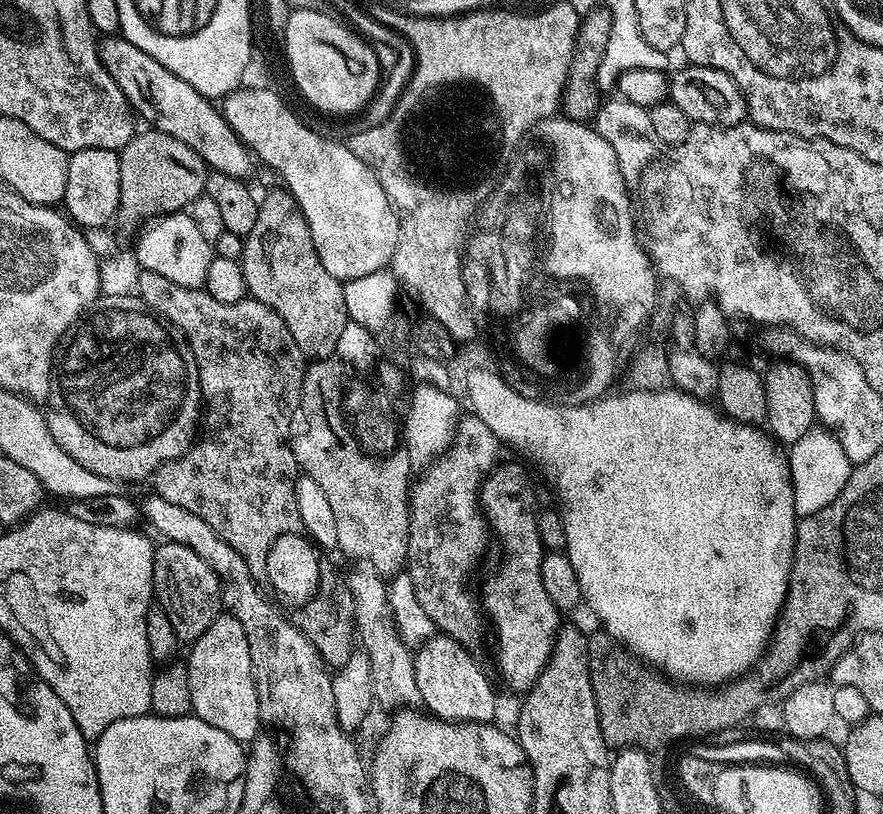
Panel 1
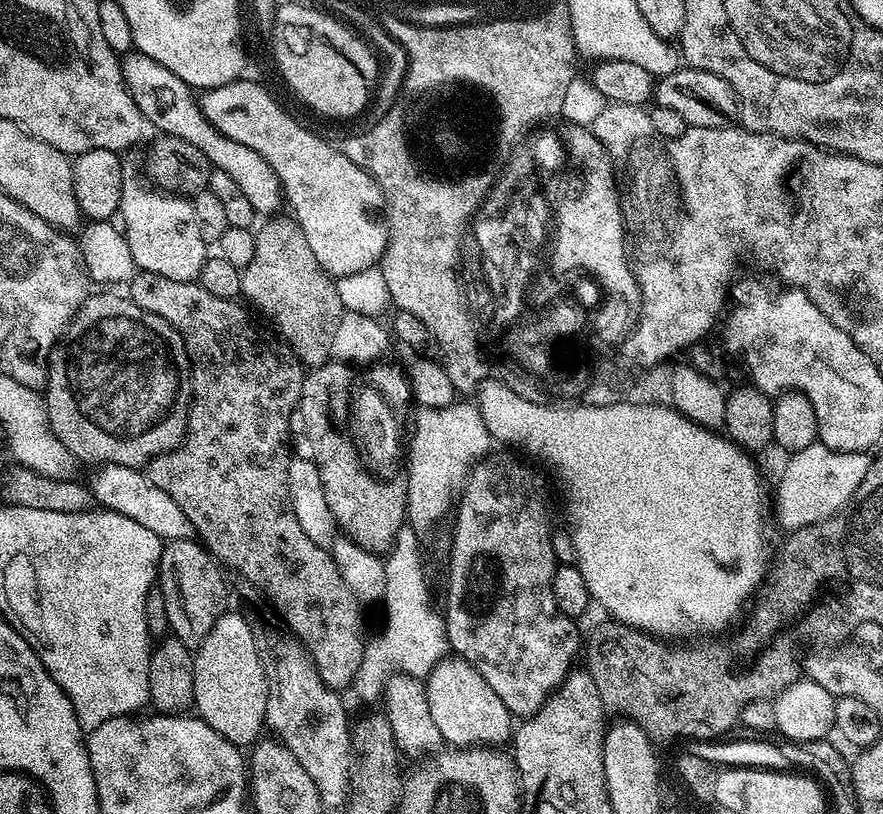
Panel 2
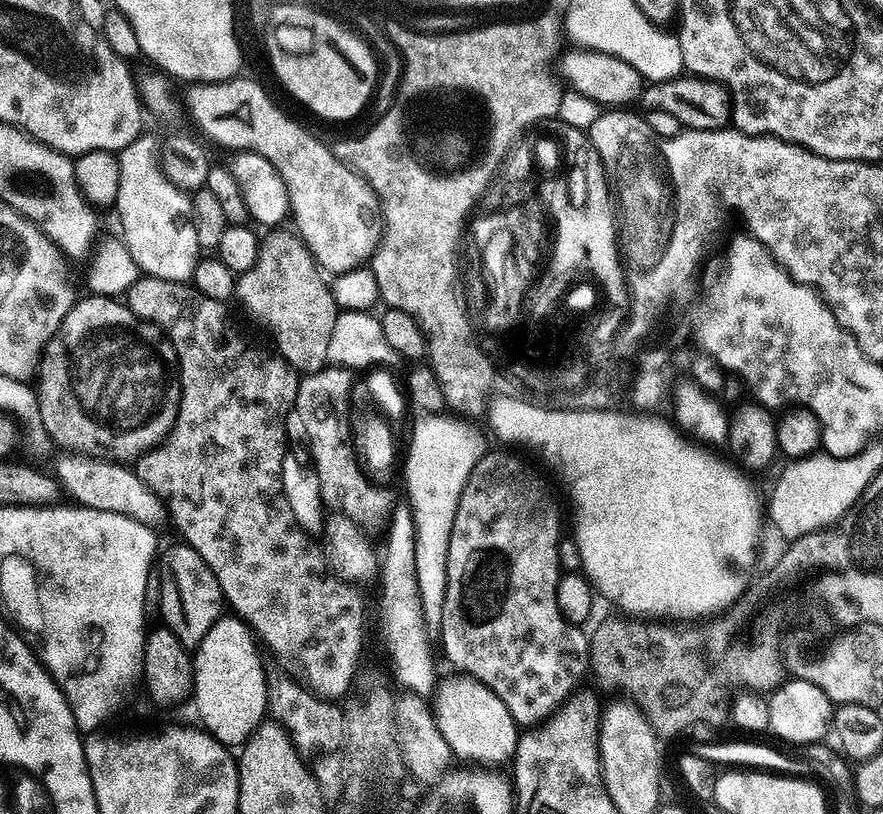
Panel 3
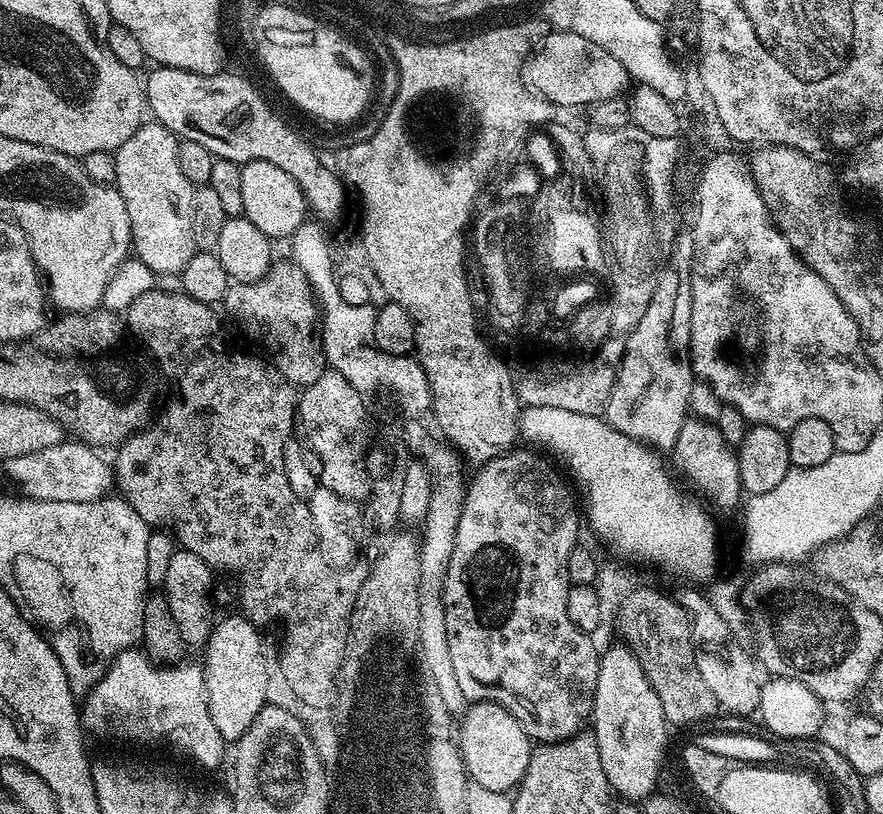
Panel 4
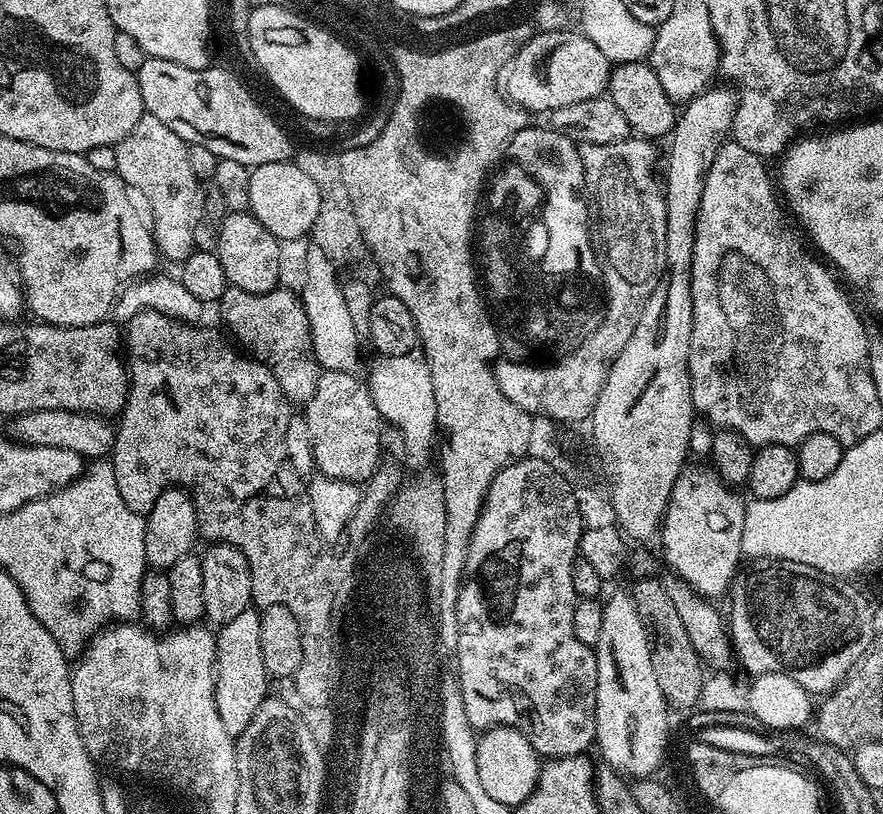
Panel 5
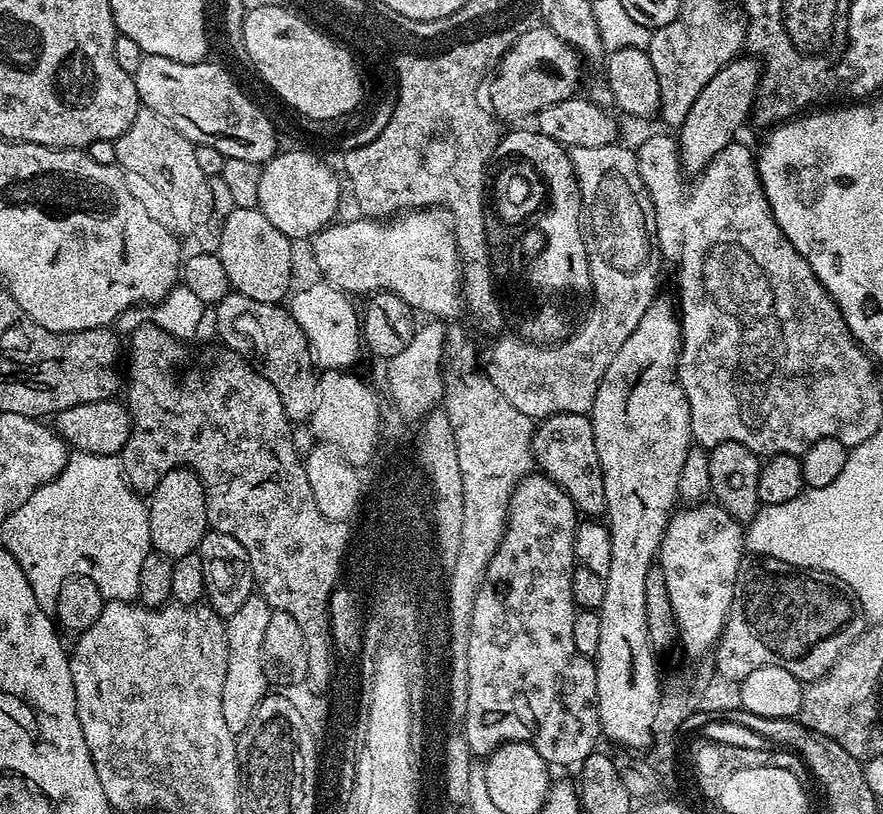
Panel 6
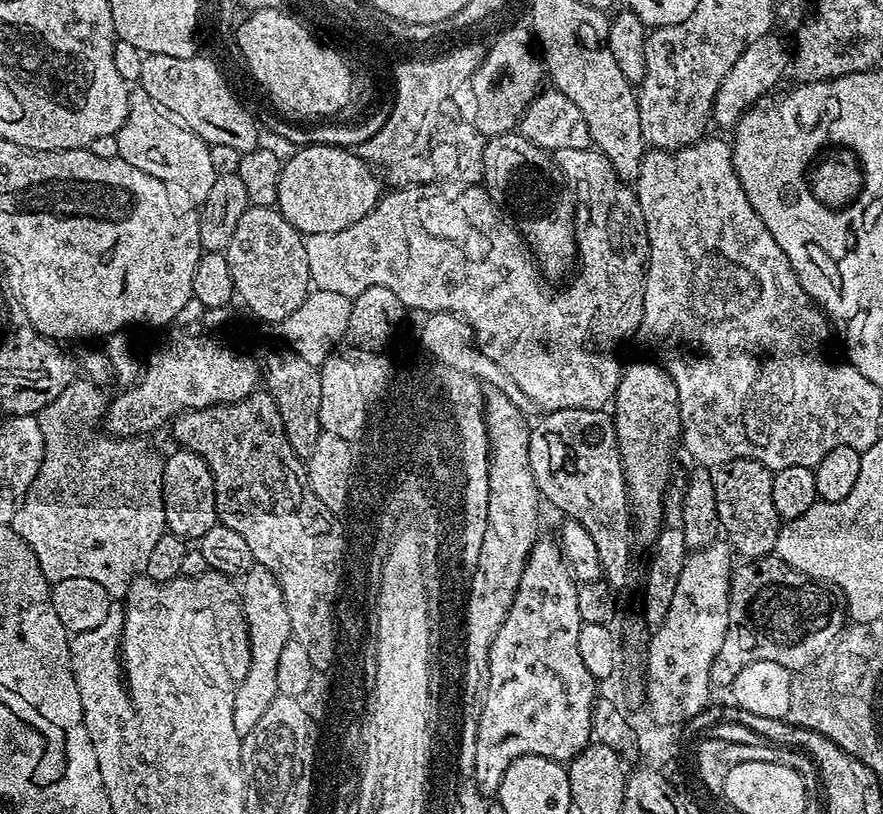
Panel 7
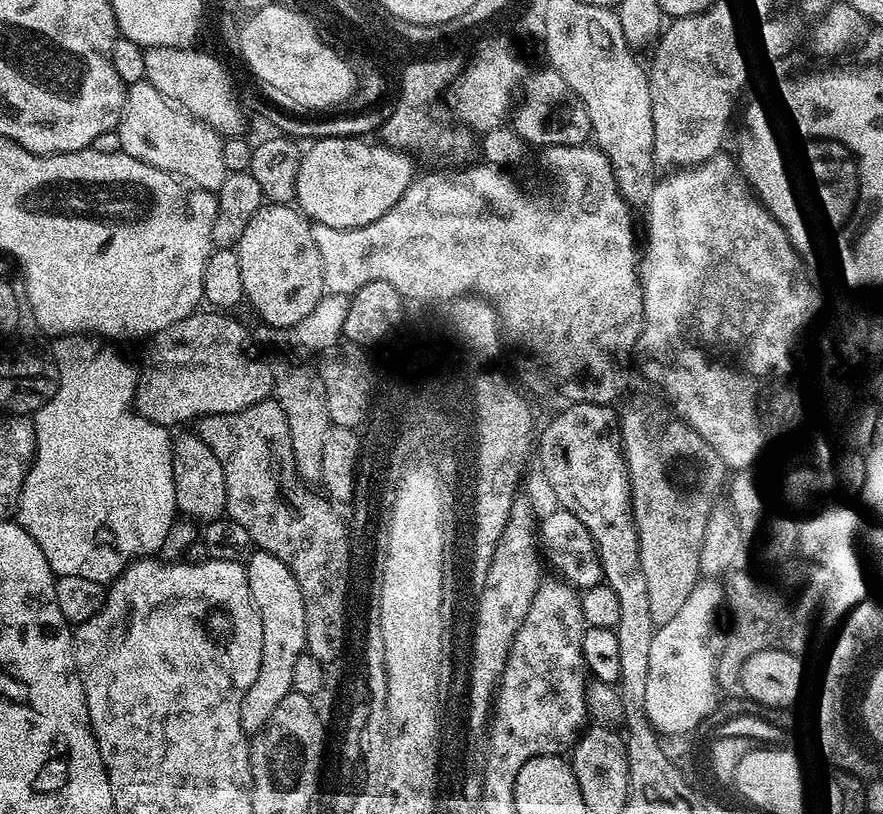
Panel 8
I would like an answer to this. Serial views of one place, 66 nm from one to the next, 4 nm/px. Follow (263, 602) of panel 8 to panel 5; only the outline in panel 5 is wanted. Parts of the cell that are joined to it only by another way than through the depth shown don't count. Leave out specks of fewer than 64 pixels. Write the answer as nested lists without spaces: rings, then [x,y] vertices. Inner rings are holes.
[[[249,610],[238,614],[238,618],[223,624],[215,637],[218,718],[222,718],[226,734],[235,738],[242,734],[242,730],[246,730],[246,726],[250,726],[250,718],[254,718],[258,706],[270,692],[270,677],[262,662],[260,612]]]

